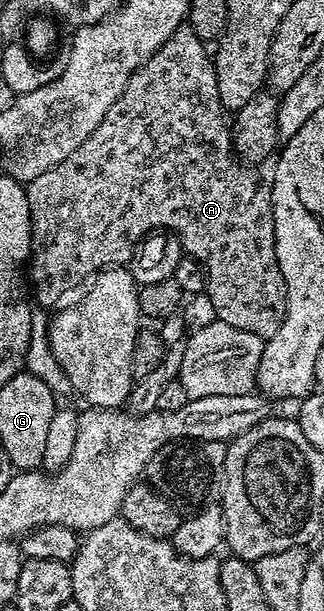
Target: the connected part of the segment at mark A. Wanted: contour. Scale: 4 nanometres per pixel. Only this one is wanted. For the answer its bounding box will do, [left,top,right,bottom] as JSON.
[25,24,287,340]

